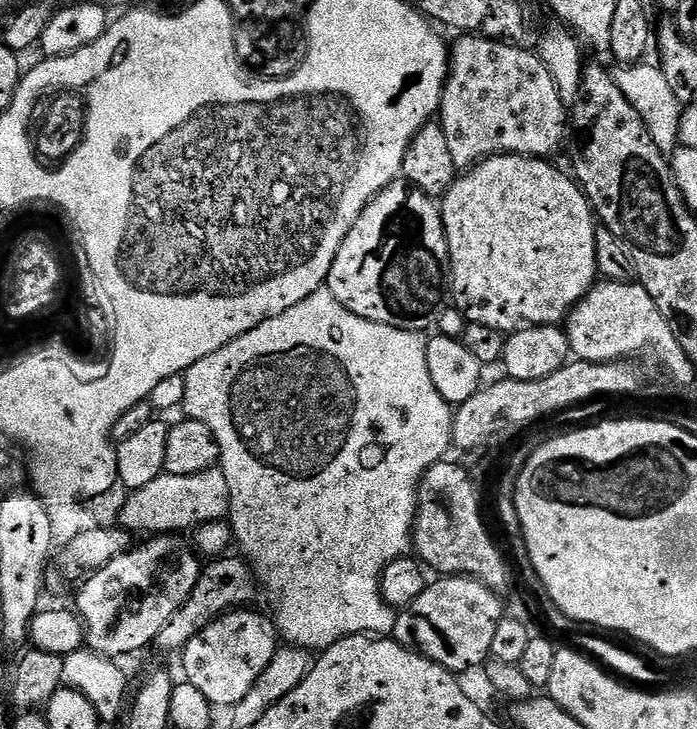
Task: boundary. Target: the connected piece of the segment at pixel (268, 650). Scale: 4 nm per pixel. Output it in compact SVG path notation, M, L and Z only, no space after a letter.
M233 610L218 617L202 634L198 634L182 650L184 676L189 685L197 688L208 699L209 705L216 704L224 710L246 698L250 686L258 680L258 674L270 666L278 647L278 636L271 619L260 620L252 610Z

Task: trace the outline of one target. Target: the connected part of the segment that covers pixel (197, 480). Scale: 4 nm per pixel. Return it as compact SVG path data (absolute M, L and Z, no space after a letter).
M219 467L206 470L202 474L154 478L147 486L133 489L121 512L121 527L131 532L148 530L150 534L176 532L178 528L196 528L201 524L217 523L228 513L229 486Z

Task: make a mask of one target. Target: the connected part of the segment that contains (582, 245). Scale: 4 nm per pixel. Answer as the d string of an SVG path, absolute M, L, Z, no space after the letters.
M489 156L487 160L473 164L463 174L457 175L456 180L449 186L442 197L440 217L446 230L446 242L450 254L450 274L452 287L450 289L451 303L464 315L470 324L490 326L494 330L511 334L521 326L535 326L537 324L559 325L572 311L572 307L588 293L592 285L597 283L596 255L594 254L594 238L598 227L597 217L592 211L591 204L584 197L584 191L571 175L559 172L554 165L548 164L547 159L534 156Z

